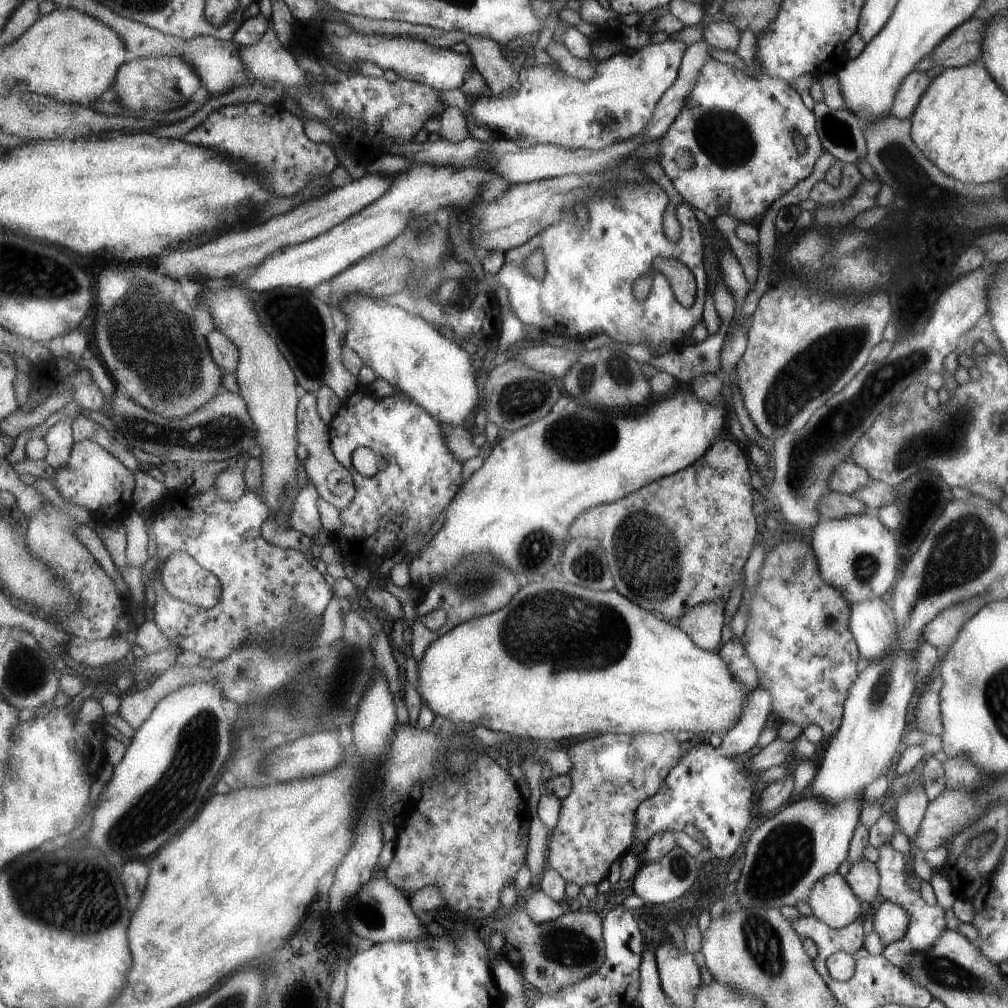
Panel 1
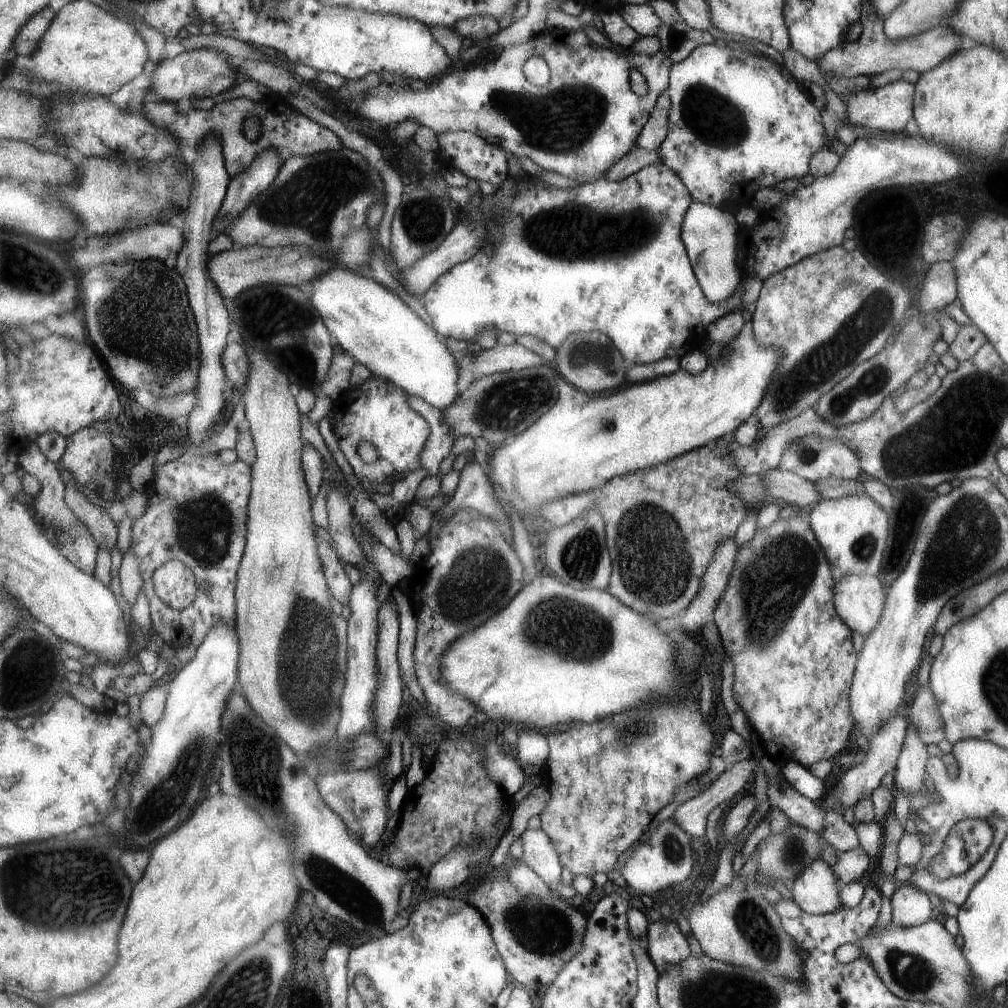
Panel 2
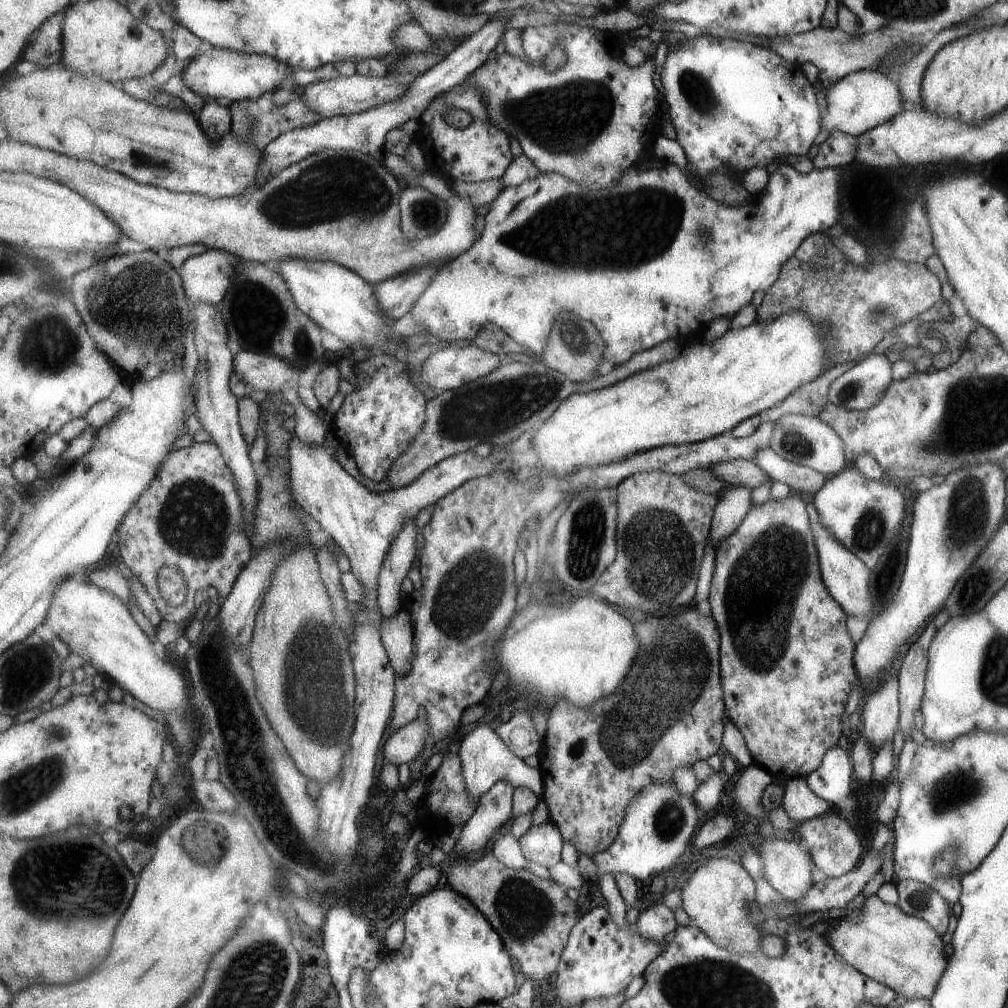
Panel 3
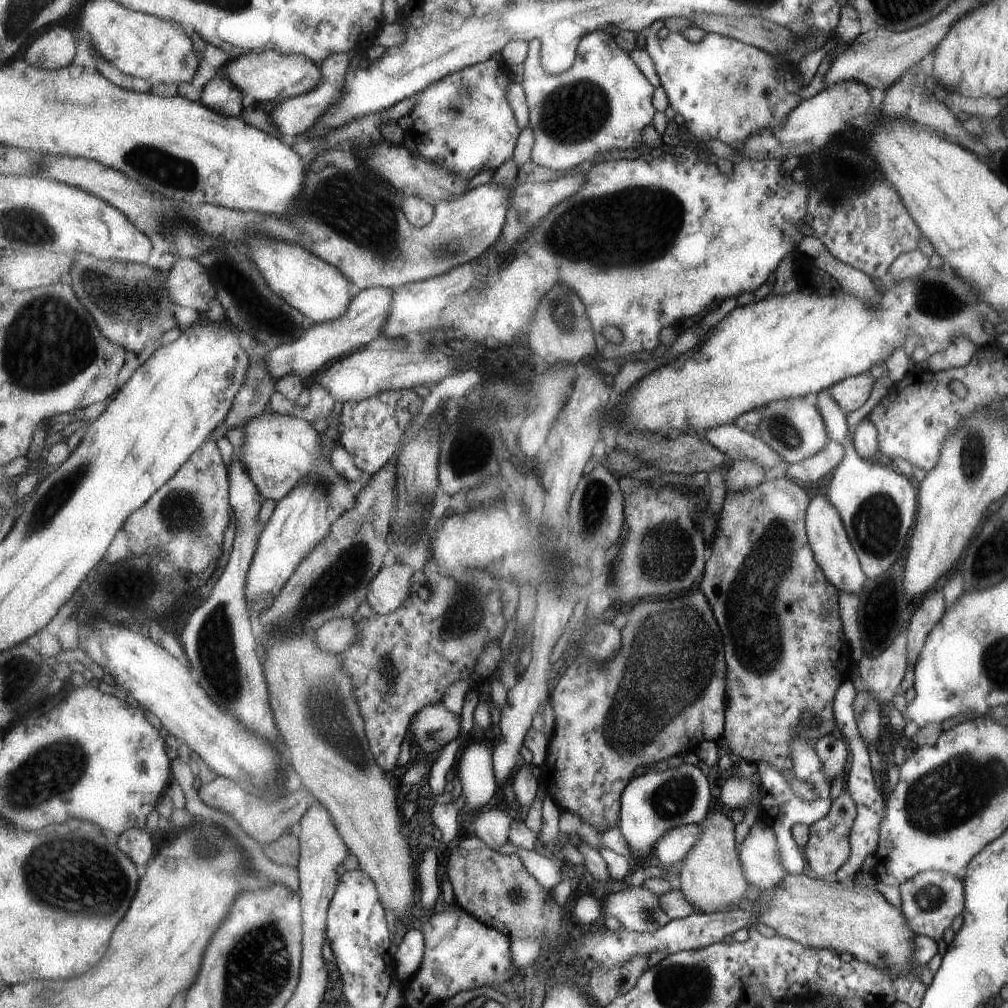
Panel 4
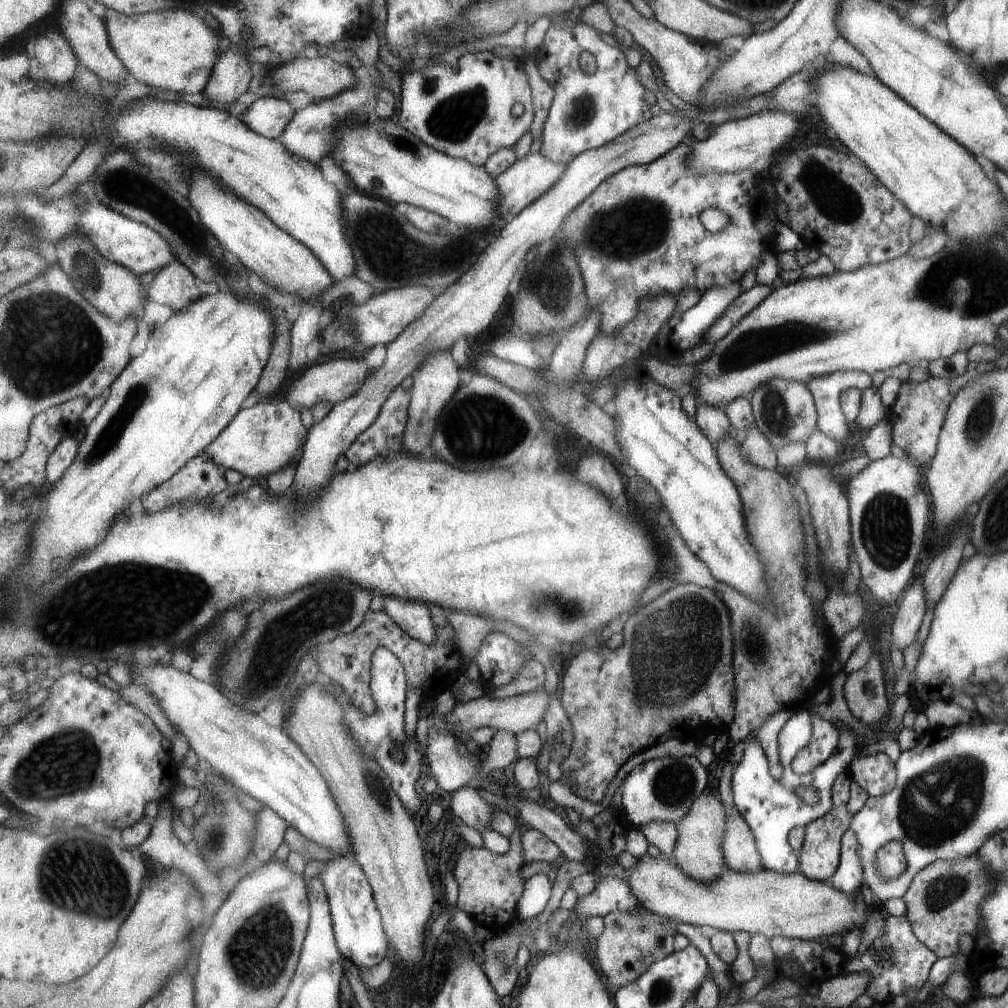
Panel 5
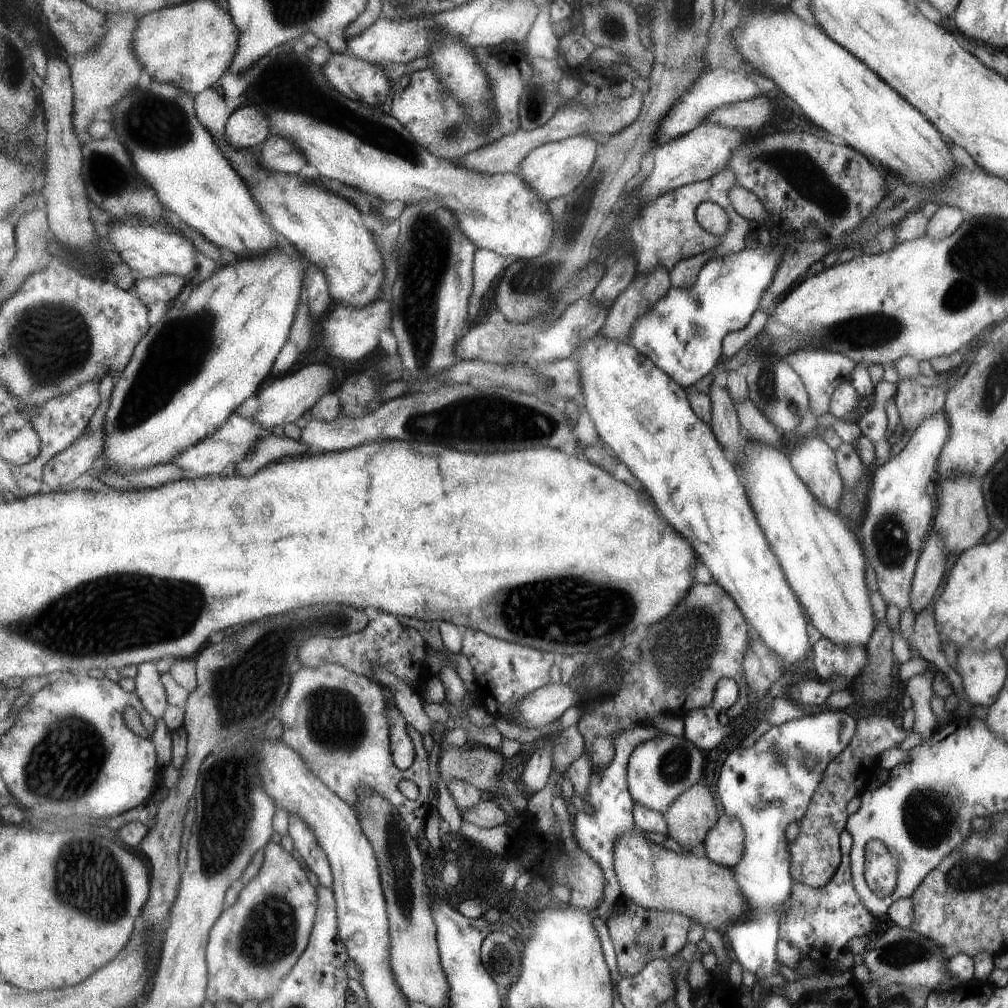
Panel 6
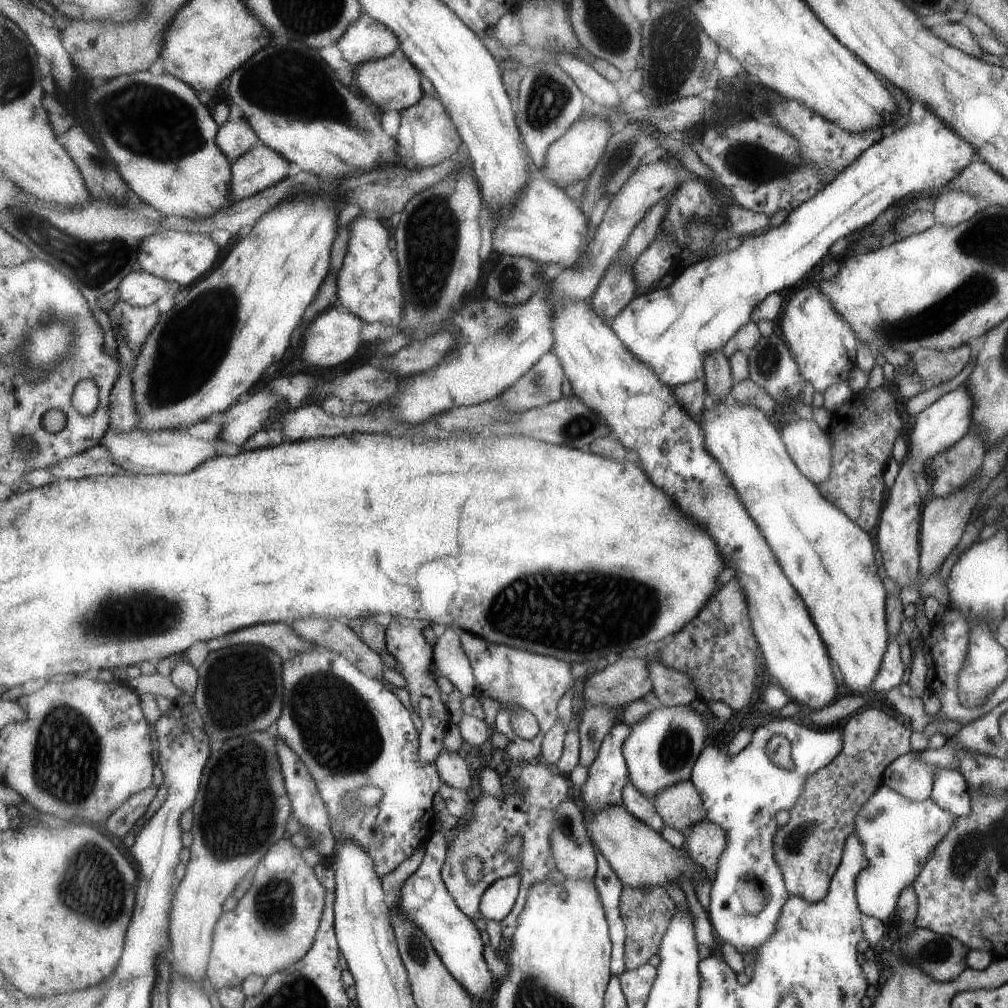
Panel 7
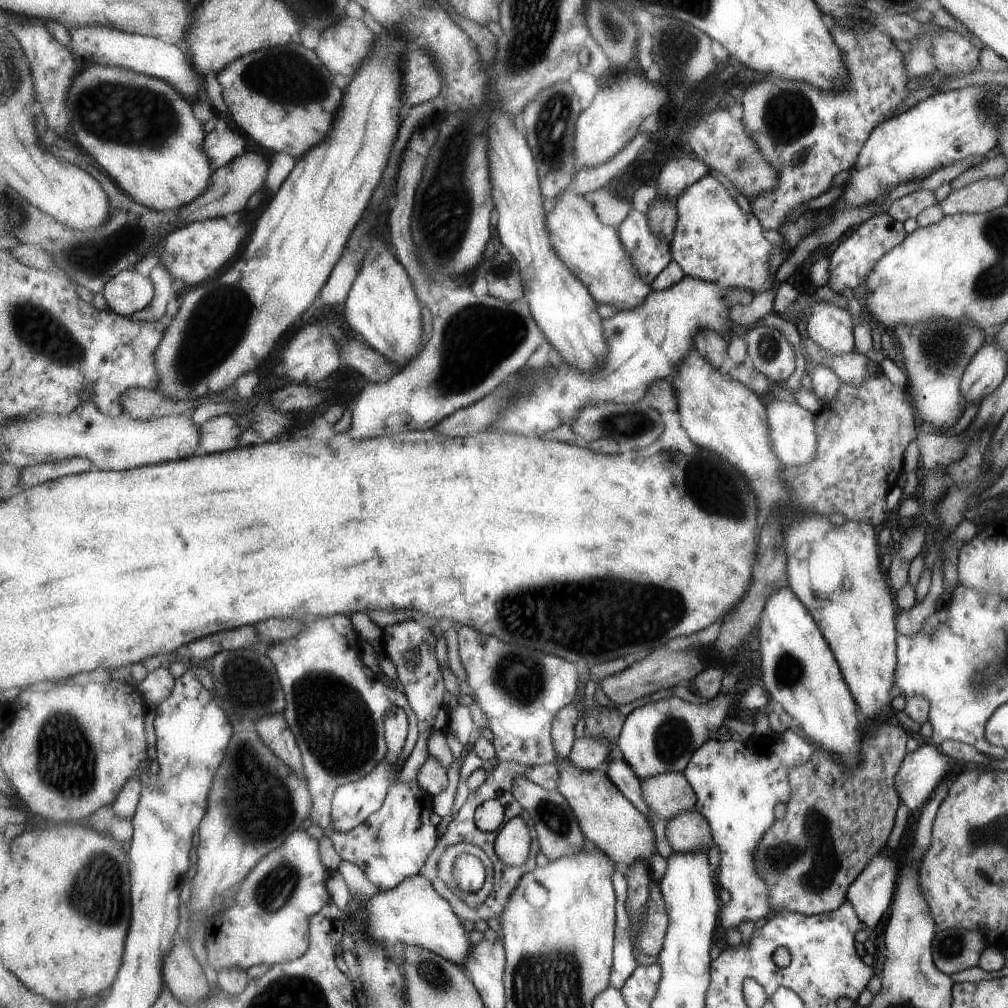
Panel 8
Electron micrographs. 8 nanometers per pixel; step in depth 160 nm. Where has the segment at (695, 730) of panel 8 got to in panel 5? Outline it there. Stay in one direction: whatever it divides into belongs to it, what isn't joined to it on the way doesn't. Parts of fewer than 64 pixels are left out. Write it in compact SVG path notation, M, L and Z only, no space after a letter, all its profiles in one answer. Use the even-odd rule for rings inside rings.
M693 755L680 758L664 757L641 763L625 776L621 787L623 804L631 827L640 831L653 821L678 823L691 810L693 803L709 784L709 774Z

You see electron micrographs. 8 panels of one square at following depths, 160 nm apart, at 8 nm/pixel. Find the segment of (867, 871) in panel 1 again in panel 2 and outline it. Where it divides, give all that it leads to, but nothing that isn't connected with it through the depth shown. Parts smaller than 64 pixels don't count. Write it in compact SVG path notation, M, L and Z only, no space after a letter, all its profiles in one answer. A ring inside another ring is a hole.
M859 847L849 848L845 851L836 852L836 860L832 865L832 874L839 886L847 882L856 882L869 868L868 855Z

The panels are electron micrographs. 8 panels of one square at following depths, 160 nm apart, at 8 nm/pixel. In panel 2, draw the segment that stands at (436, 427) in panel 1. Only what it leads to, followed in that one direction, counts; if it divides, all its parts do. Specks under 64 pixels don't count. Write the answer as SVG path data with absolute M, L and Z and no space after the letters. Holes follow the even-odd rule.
M371 375L362 385L347 389L333 402L338 444L359 480L386 482L392 486L396 475L402 480L409 472L423 468L421 455L432 428L428 419L409 406L408 396L395 383ZM363 446L373 446L377 458L367 462L361 456Z

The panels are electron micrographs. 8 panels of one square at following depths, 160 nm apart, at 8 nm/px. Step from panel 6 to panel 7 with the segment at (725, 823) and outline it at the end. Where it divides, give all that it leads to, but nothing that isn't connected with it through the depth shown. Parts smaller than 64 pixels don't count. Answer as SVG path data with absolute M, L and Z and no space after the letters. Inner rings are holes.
M713 821L699 823L687 832L685 850L689 856L704 870L709 884L716 879L721 855L728 845L726 830Z

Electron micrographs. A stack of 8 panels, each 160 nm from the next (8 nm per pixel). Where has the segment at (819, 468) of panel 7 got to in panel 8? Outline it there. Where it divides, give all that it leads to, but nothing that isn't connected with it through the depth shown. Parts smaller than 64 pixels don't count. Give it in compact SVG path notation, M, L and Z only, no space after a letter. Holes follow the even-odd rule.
M766 398L773 450L785 465L801 466L816 456L815 415L797 403Z

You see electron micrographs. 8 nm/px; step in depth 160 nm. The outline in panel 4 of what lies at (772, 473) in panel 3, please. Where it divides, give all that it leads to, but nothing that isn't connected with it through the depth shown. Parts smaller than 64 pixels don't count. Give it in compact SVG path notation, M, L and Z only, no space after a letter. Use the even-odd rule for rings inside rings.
M735 424L717 426L717 428L707 430L704 436L715 448L719 448L723 454L734 461L757 460L768 471L783 460L773 448L769 448L769 444L765 444L760 438L744 432Z

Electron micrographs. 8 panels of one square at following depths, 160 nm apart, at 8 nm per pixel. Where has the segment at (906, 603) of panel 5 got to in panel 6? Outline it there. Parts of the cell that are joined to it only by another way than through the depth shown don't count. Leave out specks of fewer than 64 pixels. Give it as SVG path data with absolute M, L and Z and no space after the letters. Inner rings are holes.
M929 530L924 549L921 550L917 561L910 592L911 601L909 601L909 607L914 615L930 603L935 588L941 582L943 564L947 555L944 554L944 549L936 538L936 532Z

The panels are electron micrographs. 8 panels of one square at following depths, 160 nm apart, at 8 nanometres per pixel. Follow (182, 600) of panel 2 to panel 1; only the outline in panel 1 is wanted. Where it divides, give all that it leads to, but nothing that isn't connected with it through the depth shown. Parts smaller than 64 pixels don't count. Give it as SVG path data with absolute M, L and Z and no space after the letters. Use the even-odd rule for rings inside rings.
M181 551L167 558L160 573L165 590L176 598L191 601L203 609L215 607L221 601L222 585L218 577L204 566L200 566L200 562L197 562L189 551Z

